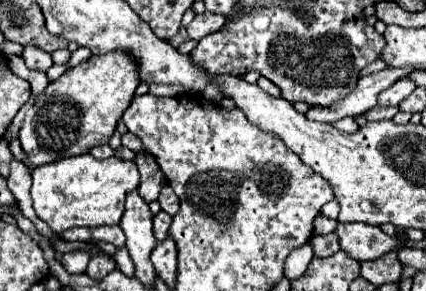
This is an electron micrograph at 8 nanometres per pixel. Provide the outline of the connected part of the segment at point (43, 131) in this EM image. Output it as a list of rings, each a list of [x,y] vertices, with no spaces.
[[[122,53],[90,57],[78,67],[68,69],[60,79],[52,81],[26,111],[18,131],[18,139],[26,153],[26,165],[48,165],[64,157],[84,155],[92,147],[108,143],[116,131],[116,123],[130,105],[138,83],[136,63]]]

